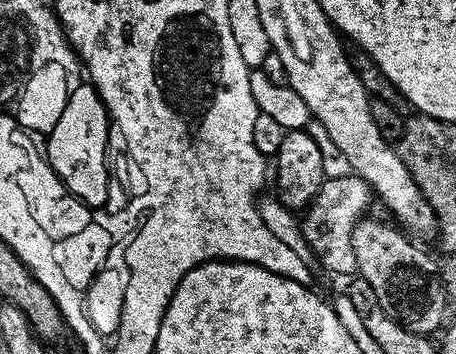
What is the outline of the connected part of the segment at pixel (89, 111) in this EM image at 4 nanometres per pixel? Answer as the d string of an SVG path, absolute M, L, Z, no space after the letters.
M80 90L63 109L60 119L53 129L52 161L56 164L59 176L67 179L67 185L87 200L88 205L100 205L104 199L104 167L102 152L104 143L104 113L102 102L92 91Z

